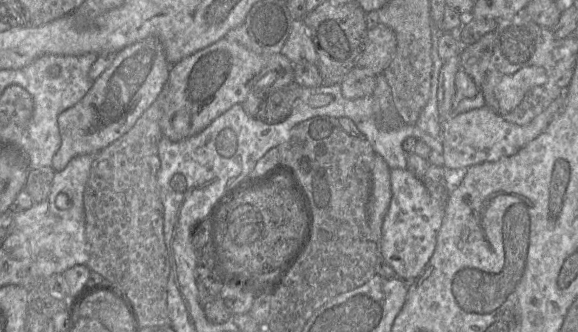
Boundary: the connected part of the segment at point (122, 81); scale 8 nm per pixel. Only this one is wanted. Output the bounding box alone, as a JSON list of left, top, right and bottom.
[25,36,171,203]

